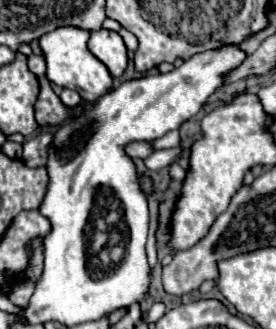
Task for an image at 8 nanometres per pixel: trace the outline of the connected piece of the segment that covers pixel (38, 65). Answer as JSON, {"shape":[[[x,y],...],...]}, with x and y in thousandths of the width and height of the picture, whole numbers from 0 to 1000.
{"shape":[[[101,170],[101,201],[109,201],[109,213],[138,231],[138,237],[152,237],[159,225],[167,225],[167,195],[159,195],[159,170]]]}

